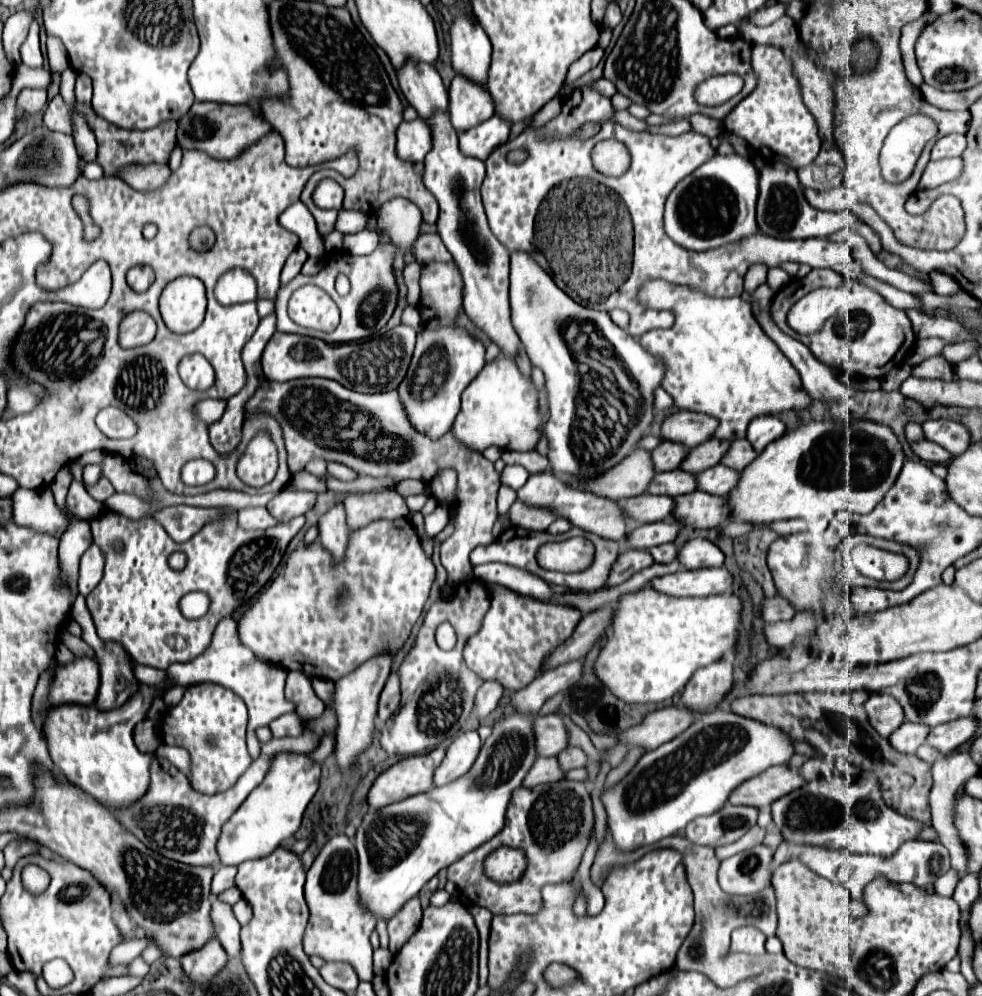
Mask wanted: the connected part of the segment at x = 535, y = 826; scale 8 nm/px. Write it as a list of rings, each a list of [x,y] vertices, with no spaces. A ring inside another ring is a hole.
[[[560,780],[560,782],[552,782],[552,784],[540,784],[534,788],[520,788],[512,792],[512,802],[506,810],[506,824],[504,830],[500,830],[500,834],[496,834],[492,840],[488,840],[486,844],[478,846],[476,850],[468,852],[464,858],[456,860],[450,868],[448,868],[448,880],[458,884],[460,890],[476,890],[474,894],[474,904],[488,908],[492,914],[518,914],[518,912],[526,912],[526,914],[534,914],[540,910],[542,906],[542,898],[540,898],[540,888],[544,884],[558,884],[564,880],[572,880],[576,874],[576,868],[582,860],[582,854],[588,846],[588,838],[594,826],[594,812],[592,812],[592,800],[588,794],[588,788],[584,782],[570,782],[570,780]],[[498,846],[514,846],[514,848],[522,848],[526,852],[528,858],[528,868],[524,872],[524,876],[518,882],[512,884],[496,884],[490,878],[484,876],[482,870],[482,862],[488,856],[488,852],[492,852]]]

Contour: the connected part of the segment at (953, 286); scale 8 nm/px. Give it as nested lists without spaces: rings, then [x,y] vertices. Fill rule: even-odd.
[[[932,272],[930,278],[932,278],[932,284],[934,284],[934,292],[936,294],[954,294],[954,292],[960,290],[958,282],[952,276],[944,274],[944,272]]]

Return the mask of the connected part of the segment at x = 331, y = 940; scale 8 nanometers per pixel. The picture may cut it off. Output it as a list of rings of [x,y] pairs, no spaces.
[[[346,834],[330,838],[314,864],[306,872],[306,902],[310,920],[304,934],[304,952],[324,958],[326,962],[346,962],[354,968],[360,980],[372,980],[372,946],[370,934],[374,932],[376,918],[364,910],[356,890],[358,880],[358,854],[354,842]]]

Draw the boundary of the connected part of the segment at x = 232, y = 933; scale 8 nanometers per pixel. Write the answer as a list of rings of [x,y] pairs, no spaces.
[[[220,900],[212,902],[212,924],[216,930],[216,938],[226,950],[228,956],[238,956],[242,950],[240,944],[240,924],[232,914],[232,906]]]

